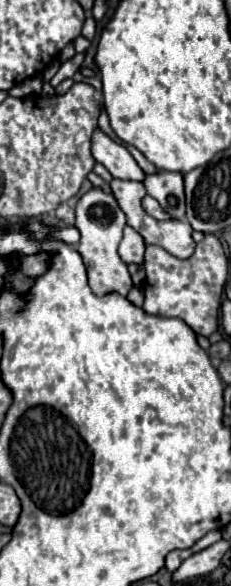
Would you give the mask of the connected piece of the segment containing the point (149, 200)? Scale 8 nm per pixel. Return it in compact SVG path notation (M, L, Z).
M145 195L143 197L143 201L141 201L141 205L143 205L143 209L145 209L145 213L149 213L151 217L155 217L155 219L171 219L159 205L157 205L157 201L153 199L153 197L149 197L149 195Z

